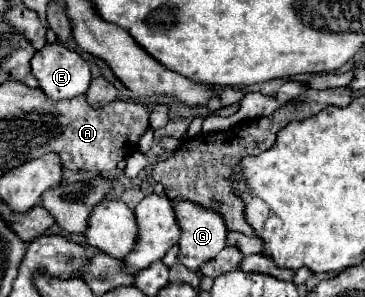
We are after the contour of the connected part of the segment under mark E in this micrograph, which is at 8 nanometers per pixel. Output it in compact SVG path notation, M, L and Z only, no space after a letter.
M60 42L46 44L34 54L32 74L52 100L72 100L86 94L92 80L86 60Z

